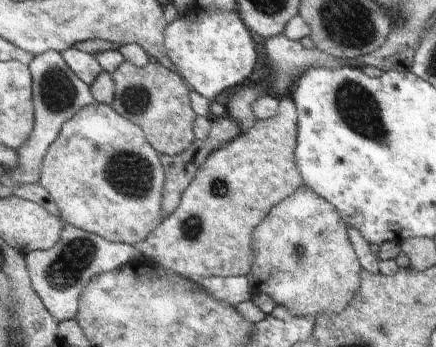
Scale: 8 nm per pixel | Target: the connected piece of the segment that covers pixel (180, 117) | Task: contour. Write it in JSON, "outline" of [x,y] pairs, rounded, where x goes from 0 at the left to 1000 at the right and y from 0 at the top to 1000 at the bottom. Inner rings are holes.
{"outline":[[[287,173],[255,219],[264,245],[257,311],[275,334],[298,343],[330,380],[335,406],[358,441],[404,450],[443,421],[450,403],[445,357],[454,337],[440,314],[431,280],[433,259],[408,213],[399,213],[394,202],[376,196],[365,182],[342,182],[330,196],[317,196]]]}

